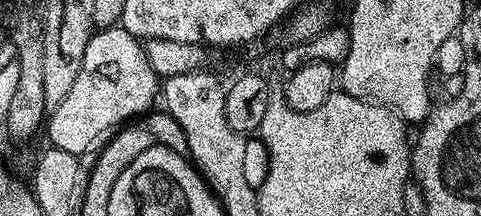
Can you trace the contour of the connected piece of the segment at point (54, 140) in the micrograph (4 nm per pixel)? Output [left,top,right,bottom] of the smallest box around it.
[45,25,161,156]

